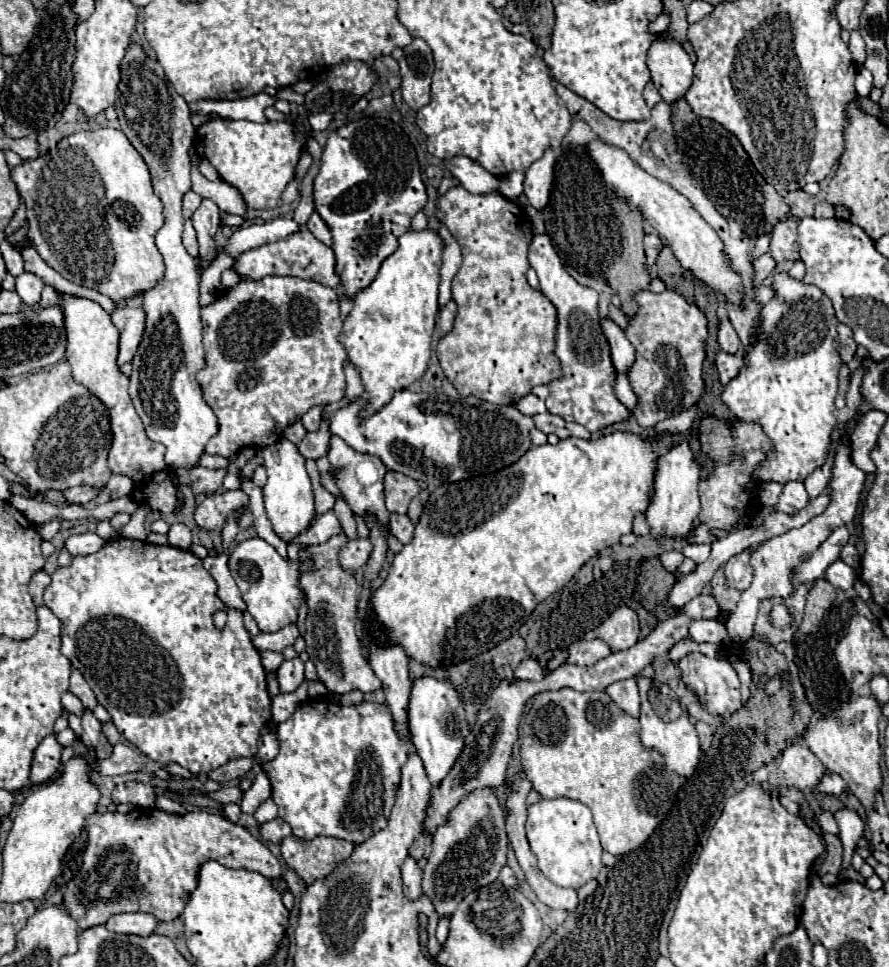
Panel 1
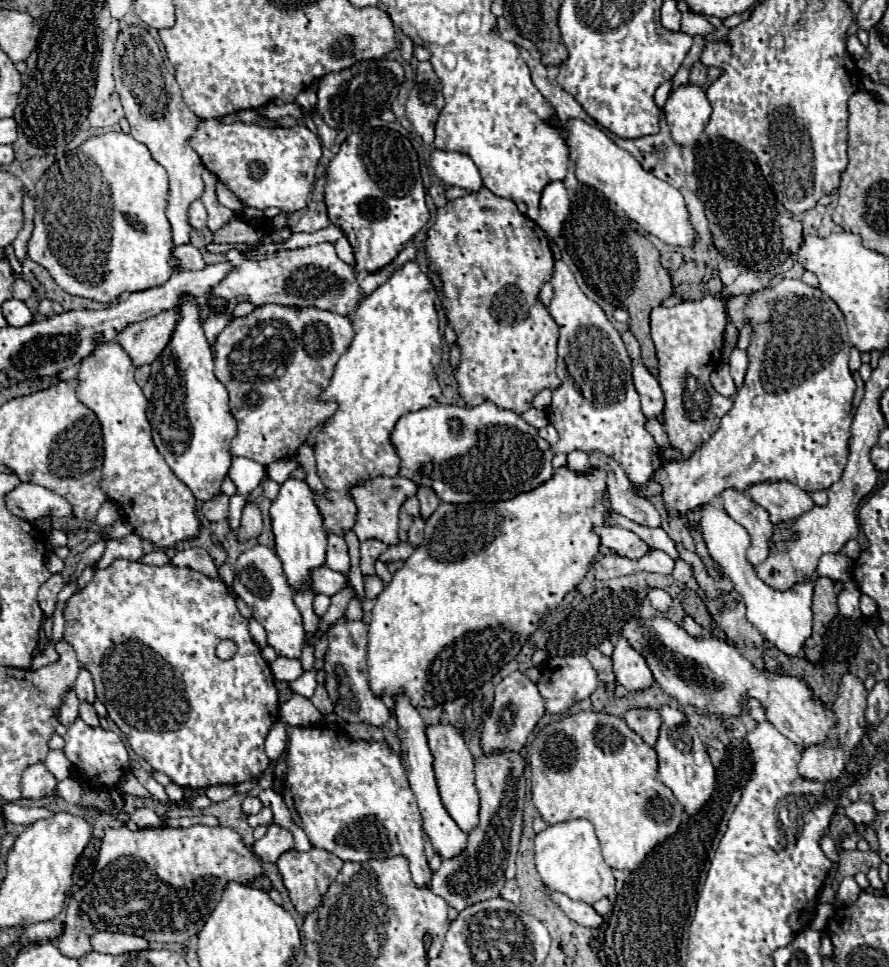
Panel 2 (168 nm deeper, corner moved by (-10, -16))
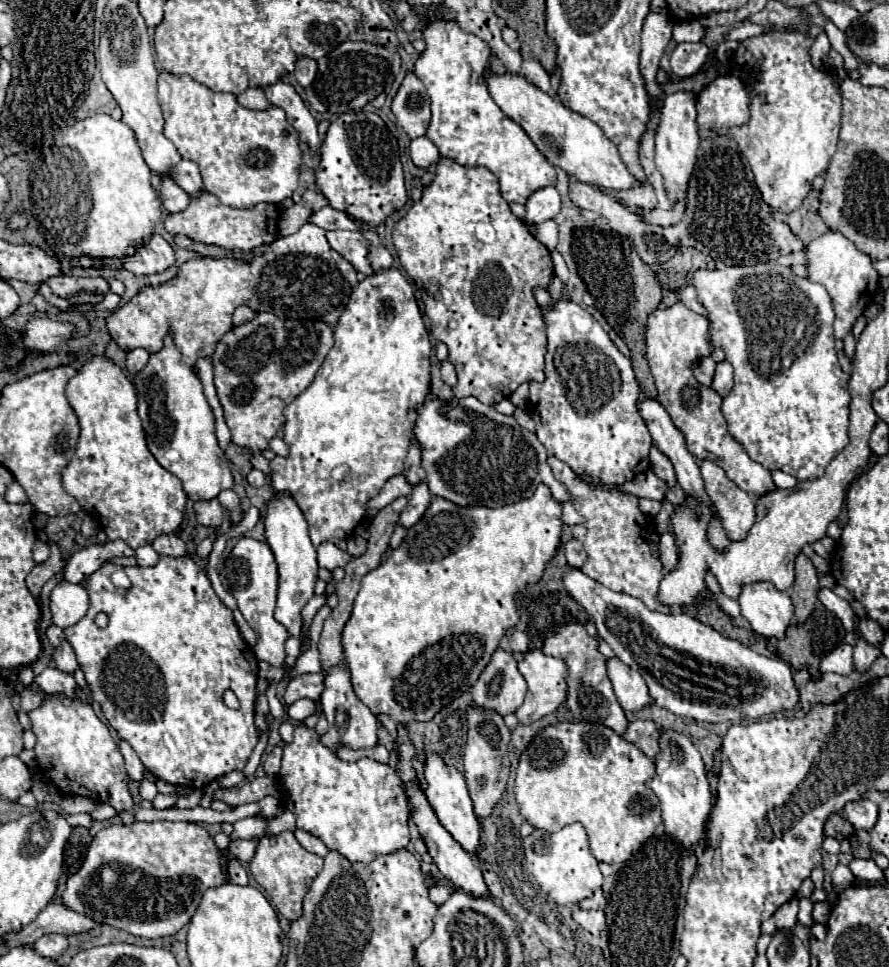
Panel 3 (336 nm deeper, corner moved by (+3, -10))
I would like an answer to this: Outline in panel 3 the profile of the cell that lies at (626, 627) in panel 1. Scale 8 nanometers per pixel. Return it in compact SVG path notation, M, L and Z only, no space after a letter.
M619 658L607 660L607 668L615 688L615 696L625 712L637 712L651 704L647 684L637 672L629 670L629 666L625 666Z

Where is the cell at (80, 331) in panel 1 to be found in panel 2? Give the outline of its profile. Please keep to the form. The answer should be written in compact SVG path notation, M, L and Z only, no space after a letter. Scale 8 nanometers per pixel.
M100 342L90 356L82 360L78 372L78 398L86 404L100 420L102 434L104 434L104 468L102 468L102 490L114 500L122 516L134 526L134 532L160 548L174 546L180 540L194 538L198 534L198 518L196 518L196 498L192 496L190 488L182 484L172 468L166 464L162 454L152 442L152 428L146 420L146 396L142 394L140 386L134 382L134 366L126 350L118 342Z

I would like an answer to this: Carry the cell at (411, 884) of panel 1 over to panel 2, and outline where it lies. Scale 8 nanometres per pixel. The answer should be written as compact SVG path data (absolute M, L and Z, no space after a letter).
M328 724L310 728L296 726L290 730L288 740L288 772L284 780L284 802L292 812L292 820L306 832L314 848L332 852L334 856L350 862L366 862L372 858L390 858L402 854L410 862L412 880L418 888L428 888L432 870L424 856L422 816L416 806L416 796L406 778L400 754L388 742L354 740Z

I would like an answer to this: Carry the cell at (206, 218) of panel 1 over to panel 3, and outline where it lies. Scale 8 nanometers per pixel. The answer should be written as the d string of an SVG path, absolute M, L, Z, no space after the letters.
M179 160L173 166L173 180L189 194L195 196L197 192L203 190L203 182L201 182L201 174L199 174L199 166L193 160Z

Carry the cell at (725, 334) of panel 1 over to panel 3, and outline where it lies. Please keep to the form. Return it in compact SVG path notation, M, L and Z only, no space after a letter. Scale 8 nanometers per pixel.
M729 362L717 364L717 370L715 370L715 378L713 378L711 388L721 398L725 398L731 392L731 388L733 388L733 366L729 366Z

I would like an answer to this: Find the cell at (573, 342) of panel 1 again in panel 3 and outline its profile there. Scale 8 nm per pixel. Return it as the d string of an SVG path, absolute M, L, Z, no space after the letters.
M553 276L553 282L547 288L553 298L557 298L553 308L545 308L543 316L547 322L547 338L549 348L545 356L545 380L529 382L529 404L531 416L537 424L537 438L547 448L547 454L569 464L577 474L591 476L601 482L621 484L635 478L639 472L649 470L649 448L653 446L651 434L645 426L637 410L637 402L641 398L641 388L633 374L631 360L625 358L609 340L607 332L599 326L599 322L575 302L563 302L563 282Z

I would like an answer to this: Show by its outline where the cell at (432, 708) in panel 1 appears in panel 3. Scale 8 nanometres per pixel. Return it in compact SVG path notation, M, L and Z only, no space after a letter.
M431 754L425 760L425 780L429 784L425 790L425 796L427 796L433 812L437 814L441 826L455 838L455 842L461 844L461 848L471 858L479 858L477 850L481 848L481 826L479 826L479 820L473 812L473 802L469 798L465 778L453 766L447 766L443 762L443 758L439 758L437 754Z

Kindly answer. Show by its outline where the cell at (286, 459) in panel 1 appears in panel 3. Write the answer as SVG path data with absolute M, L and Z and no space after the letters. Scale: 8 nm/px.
M281 494L281 498L271 498L271 502L267 504L265 534L267 534L267 544L271 546L279 566L279 594L277 594L275 620L283 624L289 632L285 650L287 650L287 666L293 666L301 652L301 626L303 626L301 610L313 596L317 582L317 554L315 554L315 546L309 540L307 522L301 510L297 510L293 498L289 498L289 494Z

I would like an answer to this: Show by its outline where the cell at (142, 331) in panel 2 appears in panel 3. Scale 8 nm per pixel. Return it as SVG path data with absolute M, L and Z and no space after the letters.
M307 222L295 234L279 236L267 248L267 252L255 256L251 262L233 260L233 258L221 258L221 260L199 258L181 264L175 278L157 286L141 288L125 306L117 308L107 318L107 330L123 350L145 348L149 352L159 352L163 346L163 338L171 336L177 350L183 354L185 364L197 370L197 360L199 358L211 360L213 350L221 340L221 336L233 328L231 318L237 306L249 306L253 312L269 312L279 318L321 320L329 326L335 326L357 282L359 282L357 270L339 252L335 252L329 246L325 238L325 230Z

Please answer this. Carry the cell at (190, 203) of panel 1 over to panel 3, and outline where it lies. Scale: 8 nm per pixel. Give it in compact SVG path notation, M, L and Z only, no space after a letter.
M171 176L161 178L159 194L161 194L163 206L169 212L181 212L181 210L185 210L185 206L189 206L189 194L181 186L177 186Z

